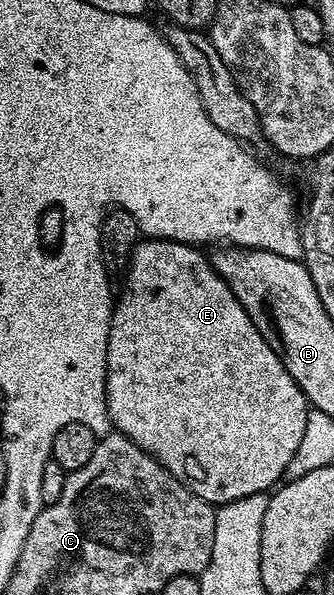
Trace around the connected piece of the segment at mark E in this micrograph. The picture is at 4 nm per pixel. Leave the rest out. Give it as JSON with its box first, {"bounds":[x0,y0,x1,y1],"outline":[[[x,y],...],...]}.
{"bounds":[104,239,310,507],"outline":[[[159,239],[141,240],[132,250],[132,259],[128,262],[126,276],[123,278],[124,294],[121,297],[119,294],[112,310],[106,355],[108,378],[104,390],[108,396],[108,413],[112,416],[113,426],[125,437],[130,438],[135,445],[147,451],[151,457],[156,458],[161,465],[166,466],[194,496],[201,497],[213,507],[219,507],[242,499],[246,495],[268,493],[284,477],[286,463],[290,463],[294,451],[298,451],[298,443],[302,443],[310,406],[298,383],[294,383],[294,379],[286,371],[278,355],[269,347],[256,324],[250,319],[242,302],[234,295],[234,291],[230,291],[228,284],[217,275],[211,260],[200,253],[203,252],[197,246],[185,245],[183,241]]]}

